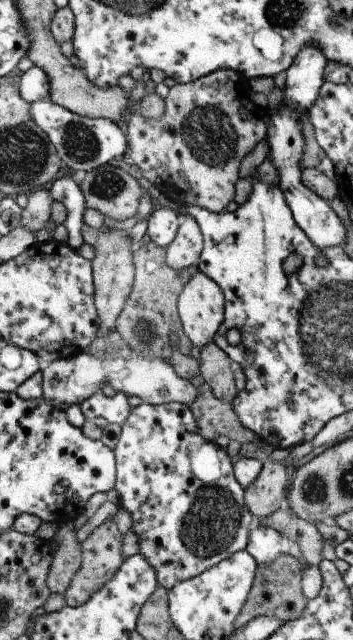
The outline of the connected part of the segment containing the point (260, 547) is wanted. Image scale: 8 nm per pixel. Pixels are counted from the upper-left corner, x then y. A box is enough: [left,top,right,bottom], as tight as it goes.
[245,524,308,569]

